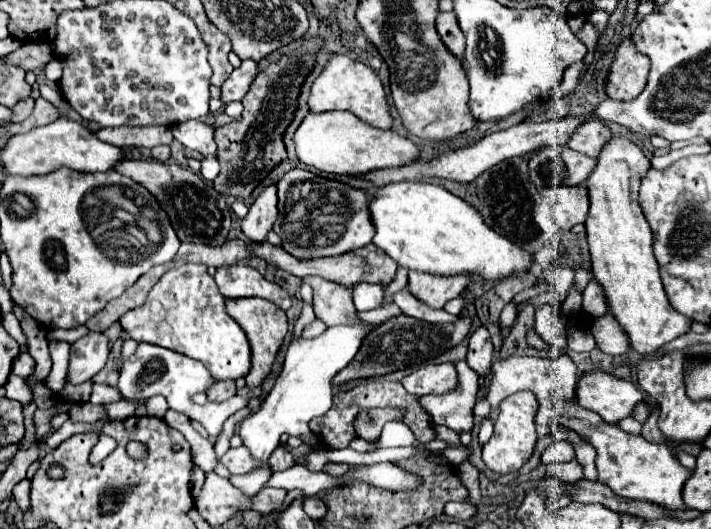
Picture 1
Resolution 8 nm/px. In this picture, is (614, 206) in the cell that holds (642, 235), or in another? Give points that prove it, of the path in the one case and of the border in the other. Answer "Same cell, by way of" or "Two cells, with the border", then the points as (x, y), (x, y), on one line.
Same cell, by way of (623, 226)

